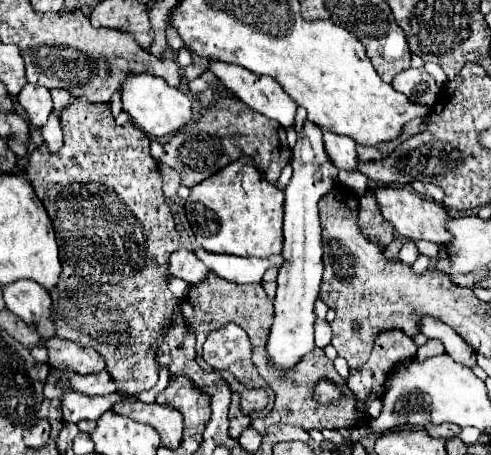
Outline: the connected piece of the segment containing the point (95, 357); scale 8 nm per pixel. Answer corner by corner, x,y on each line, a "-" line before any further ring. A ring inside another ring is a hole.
54,337
50,341
46,341
46,349
48,349
48,357
50,357
50,365
54,367
70,367
78,373
98,373
105,369
105,359
94,349
82,347
78,343

